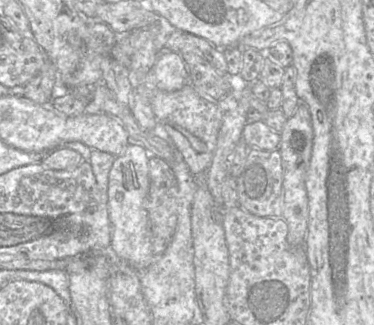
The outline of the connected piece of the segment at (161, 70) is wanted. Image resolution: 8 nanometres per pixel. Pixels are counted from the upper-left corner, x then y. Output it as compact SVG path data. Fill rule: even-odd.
M163 50L152 67L152 80L159 90L173 92L190 84L189 72L181 54Z

